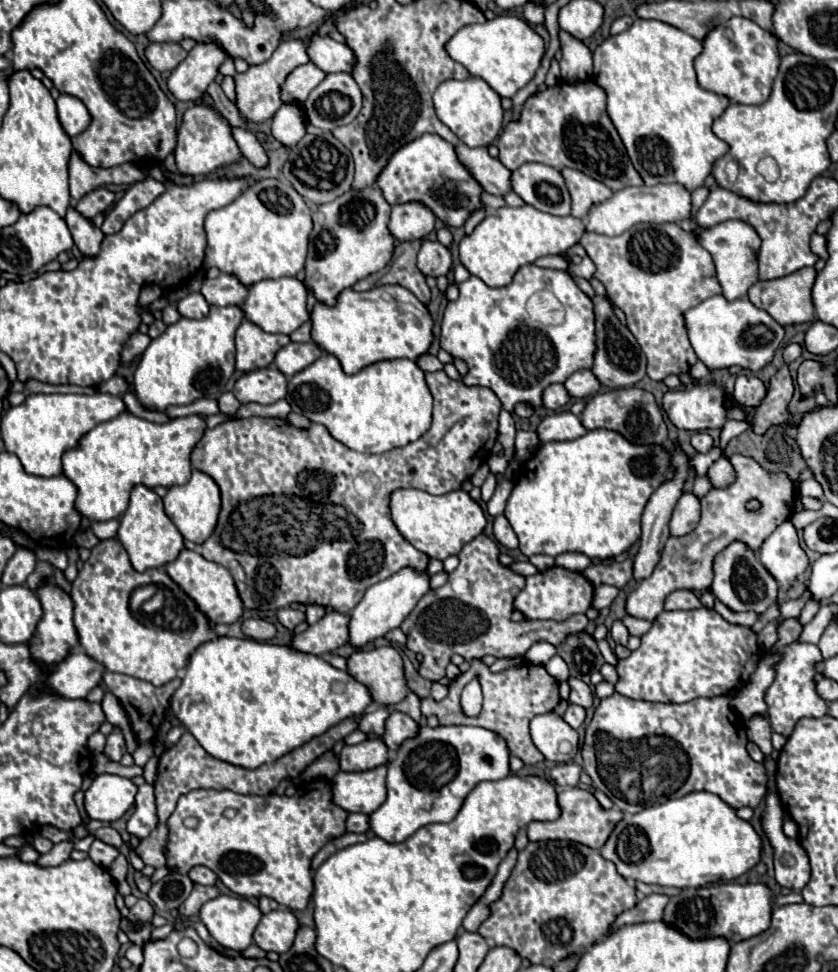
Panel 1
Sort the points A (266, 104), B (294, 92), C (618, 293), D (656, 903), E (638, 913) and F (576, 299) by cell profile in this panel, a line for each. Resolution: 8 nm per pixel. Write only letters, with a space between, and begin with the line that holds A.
A
B
C
D E
F

